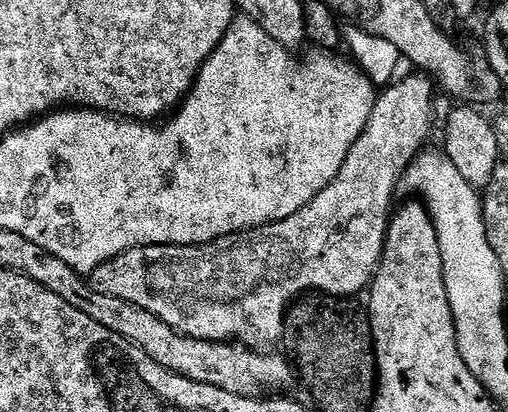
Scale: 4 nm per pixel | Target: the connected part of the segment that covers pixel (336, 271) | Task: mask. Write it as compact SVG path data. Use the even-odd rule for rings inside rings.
M419 73L414 74L403 80L400 78L380 90L377 102L373 104L373 110L367 119L365 132L353 144L351 151L347 151L347 159L343 159L343 165L339 167L339 173L335 175L335 179L323 191L319 191L319 195L315 195L315 199L311 199L311 203L307 203L307 207L295 211L295 215L291 215L282 221L272 221L270 225L260 225L258 229L244 229L242 233L232 233L226 237L220 237L217 241L208 241L202 245L142 245L131 247L126 253L120 253L115 259L104 261L95 272L88 274L89 285L103 295L115 295L115 299L123 299L127 303L133 303L135 307L141 307L143 311L147 311L163 323L167 323L183 337L194 337L200 341L228 341L258 351L264 350L266 347L273 347L276 341L280 342L284 338L285 314L294 300L302 295L314 293L342 299L352 298L354 296L352 293L359 292L361 288L364 290L372 282L373 275L381 263L381 253L385 249L385 230L389 224L391 210L394 208L393 192L396 191L397 185L399 189L399 182L402 180L406 166L413 161L415 154L422 150L424 146L422 144L429 133L431 95L434 86L428 76Z

